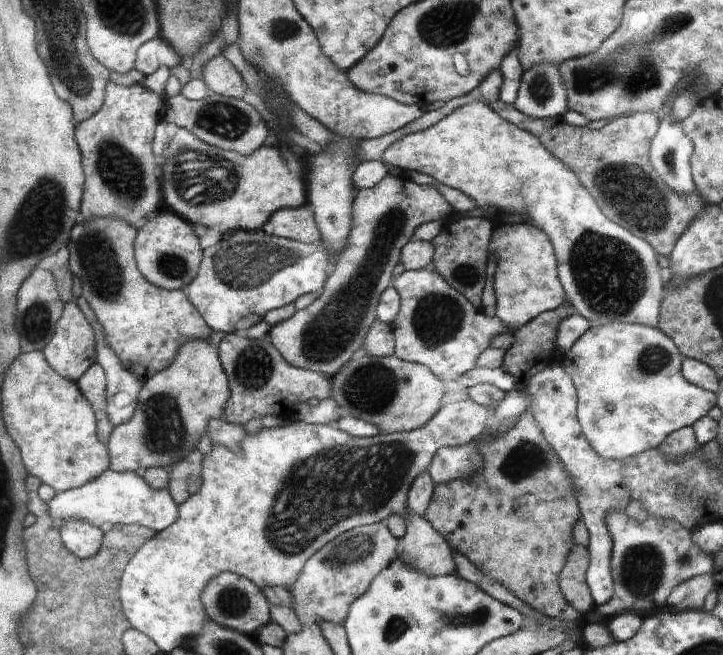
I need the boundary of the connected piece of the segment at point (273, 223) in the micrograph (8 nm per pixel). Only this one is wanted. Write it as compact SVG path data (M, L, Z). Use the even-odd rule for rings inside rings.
M310 204L278 210L278 214L273 214L270 222L266 222L265 231L269 235L294 239L303 243L322 242L316 214L312 212Z

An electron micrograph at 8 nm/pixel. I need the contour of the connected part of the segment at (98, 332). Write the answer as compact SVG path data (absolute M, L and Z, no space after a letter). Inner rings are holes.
M84 296L76 298L75 303L83 310L94 331L95 362L104 367L105 381L108 383L109 417L114 425L128 423L137 407L136 398L143 382L124 366L123 360L114 352L102 323L96 318Z

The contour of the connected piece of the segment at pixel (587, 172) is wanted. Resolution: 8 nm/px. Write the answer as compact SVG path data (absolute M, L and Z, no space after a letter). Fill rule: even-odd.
M502 100L488 106L502 118L536 135L552 154L562 158L566 166L574 166L574 170L578 170L578 178L585 183L583 185L590 190L606 216L634 230L634 234L646 239L662 256L671 256L677 241L692 224L693 218L705 209L704 202L695 190L691 193L673 191L653 167L649 154L652 140L660 128L660 116L654 113L616 117L596 130L587 126L575 127L566 123L562 117L532 118Z

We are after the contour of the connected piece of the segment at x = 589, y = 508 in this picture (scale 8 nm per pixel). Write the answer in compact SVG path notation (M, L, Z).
M554 362L537 372L526 386L520 387L532 402L528 410L545 435L546 442L553 446L565 469L572 476L577 502L580 504L581 519L589 537L587 549L589 565L585 574L590 594L598 605L612 600L614 582L612 576L613 537L609 533L606 515L624 510L631 500L630 490L624 484L621 461L604 458L597 453L585 437L577 419L577 389L570 374L560 363Z

